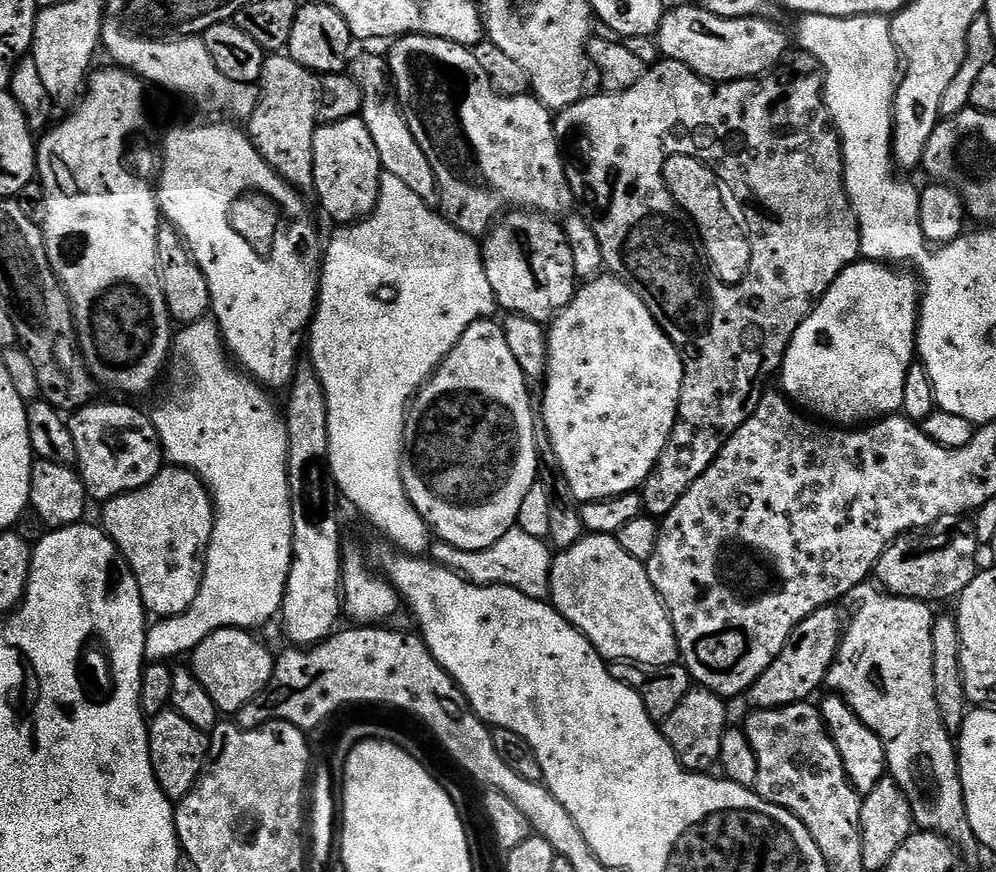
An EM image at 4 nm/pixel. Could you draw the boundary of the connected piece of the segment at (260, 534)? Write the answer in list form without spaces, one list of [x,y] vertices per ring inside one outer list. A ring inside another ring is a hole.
[[[205,318],[193,324],[183,325],[173,335],[172,350],[170,353],[170,372],[172,368],[172,400],[168,400],[156,413],[151,413],[152,425],[160,439],[160,451],[164,453],[164,459],[169,465],[177,468],[187,468],[194,473],[208,488],[208,494],[212,497],[212,507],[216,513],[216,521],[212,527],[212,537],[208,543],[208,551],[204,561],[204,577],[198,590],[198,598],[190,602],[190,606],[182,614],[177,616],[165,616],[148,624],[146,633],[146,646],[144,647],[144,659],[148,662],[172,662],[175,656],[187,657],[200,643],[202,638],[210,638],[214,630],[223,628],[242,628],[245,630],[260,630],[263,624],[275,621],[280,615],[280,607],[284,601],[284,591],[288,585],[290,574],[290,562],[292,561],[292,511],[290,510],[290,490],[288,489],[288,431],[284,425],[284,418],[279,407],[272,405],[272,400],[267,391],[257,384],[251,376],[234,367],[233,361],[224,347],[224,340],[220,336],[220,328],[215,319]]]

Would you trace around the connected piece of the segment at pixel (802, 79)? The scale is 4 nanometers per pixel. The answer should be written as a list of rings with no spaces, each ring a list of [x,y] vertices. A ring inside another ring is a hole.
[[[660,58],[660,61],[656,65],[649,67],[642,74],[642,78],[638,78],[638,82],[634,82],[634,86],[630,86],[630,90],[625,92],[613,92],[611,94],[599,94],[600,96],[592,96],[593,94],[585,95],[583,100],[580,100],[574,106],[564,109],[563,112],[559,113],[555,117],[554,123],[556,126],[556,138],[560,141],[560,150],[564,157],[564,173],[568,179],[568,185],[572,188],[572,195],[578,201],[584,209],[582,209],[583,215],[586,217],[589,224],[591,224],[594,234],[598,238],[598,246],[602,246],[602,254],[604,255],[604,268],[607,269],[611,275],[617,276],[622,282],[626,282],[626,286],[630,286],[634,290],[634,294],[638,294],[638,298],[642,298],[642,302],[646,302],[646,310],[650,310],[650,314],[658,322],[658,326],[664,333],[670,338],[670,342],[674,342],[674,346],[679,350],[680,357],[684,360],[684,377],[682,378],[682,390],[680,391],[680,401],[678,402],[678,410],[676,411],[676,425],[672,431],[671,438],[668,439],[667,446],[662,450],[662,454],[658,458],[656,468],[646,478],[644,487],[642,489],[642,508],[645,513],[649,516],[657,518],[663,518],[670,514],[670,510],[674,510],[674,506],[678,506],[678,498],[682,498],[682,494],[686,494],[688,487],[703,474],[705,470],[714,462],[714,458],[722,450],[722,446],[727,442],[733,434],[741,428],[745,422],[754,414],[754,410],[758,406],[758,402],[764,397],[766,389],[769,387],[768,379],[775,377],[780,371],[780,366],[784,362],[784,355],[786,350],[790,346],[790,342],[794,338],[794,334],[798,330],[798,326],[802,326],[804,319],[812,313],[812,309],[816,307],[816,304],[824,297],[826,290],[829,286],[836,281],[838,274],[842,270],[849,268],[851,264],[857,263],[858,257],[860,256],[860,227],[856,225],[856,221],[852,215],[852,204],[848,201],[848,195],[844,189],[844,153],[842,151],[842,145],[840,143],[840,137],[828,115],[828,109],[824,106],[824,76],[822,75],[821,69],[817,67],[815,63],[807,62],[796,73],[791,76],[790,73],[784,72],[781,76],[777,74],[765,74],[762,76],[755,77],[751,80],[729,80],[727,82],[713,82],[705,80],[704,77],[699,76],[697,72],[692,72],[690,69],[677,60],[670,60],[667,58]],[[684,156],[684,157],[696,157],[703,164],[707,165],[709,169],[715,174],[716,177],[724,184],[724,188],[727,189],[729,197],[732,202],[737,206],[741,220],[744,223],[744,227],[747,230],[747,236],[750,238],[751,258],[750,267],[746,272],[746,277],[742,278],[741,282],[737,284],[722,284],[715,276],[709,274],[706,271],[703,263],[696,264],[696,252],[698,256],[698,240],[694,235],[694,229],[692,227],[692,221],[684,215],[684,212],[674,202],[674,198],[670,194],[670,190],[664,185],[664,164],[670,157]]]

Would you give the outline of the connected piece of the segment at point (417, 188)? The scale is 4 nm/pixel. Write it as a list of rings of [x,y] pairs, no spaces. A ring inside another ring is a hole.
[[[383,55],[358,56],[351,61],[350,75],[362,90],[364,101],[360,107],[359,117],[366,122],[366,130],[370,130],[370,138],[374,138],[381,169],[387,175],[398,178],[402,186],[414,190],[414,194],[422,198],[425,206],[435,205],[440,199],[440,187],[434,178],[434,166],[430,166],[430,158],[422,154],[422,146],[414,142],[414,134],[410,134],[410,126],[404,121],[404,114],[400,111],[400,105],[390,83],[385,57]]]

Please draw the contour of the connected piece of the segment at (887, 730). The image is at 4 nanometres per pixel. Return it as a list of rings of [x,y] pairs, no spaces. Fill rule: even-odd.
[[[872,582],[859,584],[850,590],[846,600],[852,603],[852,617],[849,620],[847,617],[844,634],[840,637],[840,649],[828,671],[827,687],[843,696],[854,714],[858,714],[858,718],[878,734],[888,763],[887,775],[898,782],[902,794],[906,794],[915,827],[945,836],[965,853],[974,851],[978,848],[978,841],[966,814],[958,748],[953,733],[946,730],[942,716],[938,714],[938,698],[934,694],[934,612],[923,600],[892,596]]]

